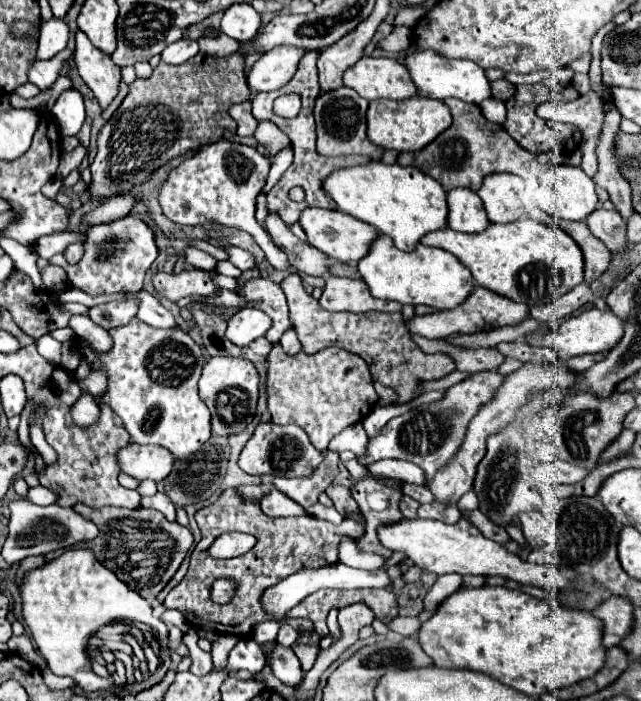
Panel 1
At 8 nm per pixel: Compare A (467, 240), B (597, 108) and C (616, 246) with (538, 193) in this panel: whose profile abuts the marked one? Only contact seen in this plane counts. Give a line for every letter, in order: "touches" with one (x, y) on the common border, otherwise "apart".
A: touches (526, 219)
B: touches (586, 172)
C: touches (592, 212)

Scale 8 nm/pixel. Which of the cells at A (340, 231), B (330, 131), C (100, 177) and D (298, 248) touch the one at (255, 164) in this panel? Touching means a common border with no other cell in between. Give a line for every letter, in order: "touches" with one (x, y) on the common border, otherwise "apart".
A: apart
B: apart
C: touches (208, 144)
D: touches (278, 246)

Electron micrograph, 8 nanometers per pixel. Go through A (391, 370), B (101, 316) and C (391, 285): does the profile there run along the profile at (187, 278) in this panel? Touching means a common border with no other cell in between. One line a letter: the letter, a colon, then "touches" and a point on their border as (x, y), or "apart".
A: apart
B: apart
C: apart

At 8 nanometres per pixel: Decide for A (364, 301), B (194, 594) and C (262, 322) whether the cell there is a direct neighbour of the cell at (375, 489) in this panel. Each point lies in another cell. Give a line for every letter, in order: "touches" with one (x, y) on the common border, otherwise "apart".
A: apart
B: touches (365, 530)
C: apart

